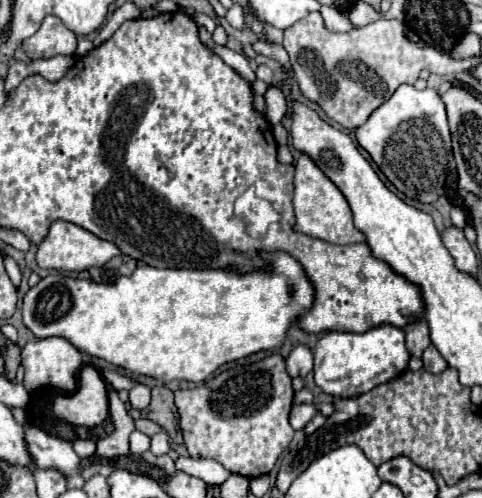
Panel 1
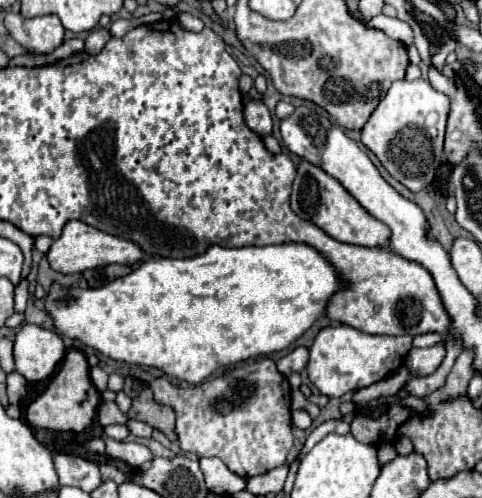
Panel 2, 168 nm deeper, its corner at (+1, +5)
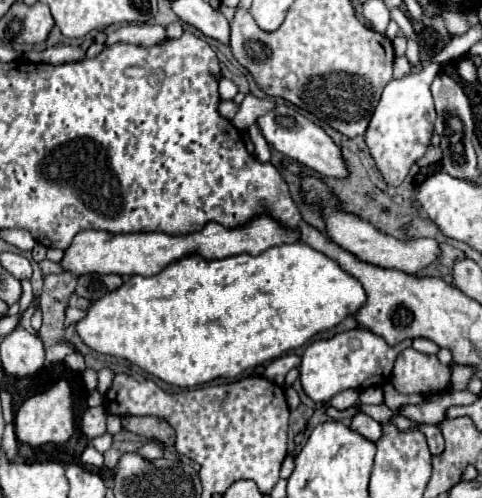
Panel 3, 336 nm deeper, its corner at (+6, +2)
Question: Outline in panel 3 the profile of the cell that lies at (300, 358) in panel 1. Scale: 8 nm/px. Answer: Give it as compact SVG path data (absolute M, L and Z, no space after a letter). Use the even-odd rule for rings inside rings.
M286 354L286 356L280 356L276 360L272 360L268 366L266 366L266 372L264 372L264 378L282 386L284 384L284 376L292 370L300 366L300 356L296 354Z

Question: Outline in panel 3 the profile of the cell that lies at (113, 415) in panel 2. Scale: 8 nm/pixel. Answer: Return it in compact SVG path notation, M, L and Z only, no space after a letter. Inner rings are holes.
M104 406L88 408L80 416L80 430L90 440L96 436L102 436L106 432L106 410L104 410Z

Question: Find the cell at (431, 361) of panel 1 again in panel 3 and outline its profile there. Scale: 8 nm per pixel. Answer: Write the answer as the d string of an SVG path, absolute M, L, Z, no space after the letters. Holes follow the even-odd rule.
M406 348L398 354L392 370L392 384L402 394L444 394L450 390L450 370L438 356Z

